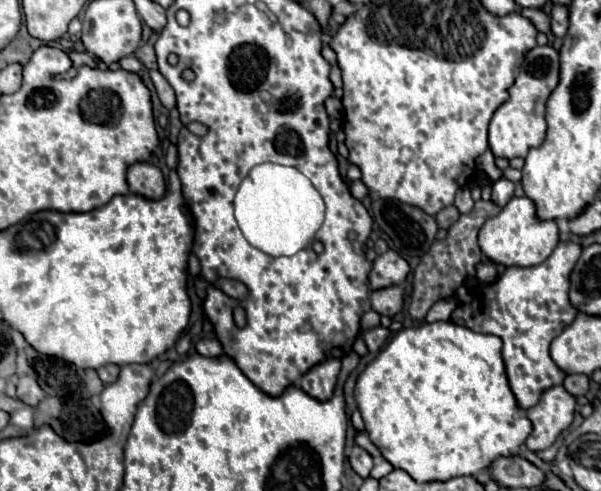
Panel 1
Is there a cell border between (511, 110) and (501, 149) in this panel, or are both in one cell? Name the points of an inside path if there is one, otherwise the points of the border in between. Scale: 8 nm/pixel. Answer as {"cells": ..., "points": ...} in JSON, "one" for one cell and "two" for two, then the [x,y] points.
{"cells":"one","points":[[505,128],[503,144]]}

